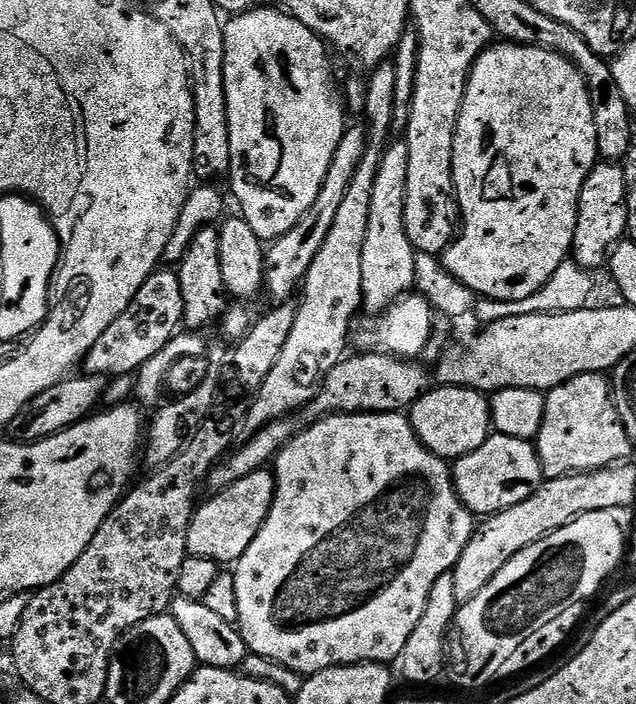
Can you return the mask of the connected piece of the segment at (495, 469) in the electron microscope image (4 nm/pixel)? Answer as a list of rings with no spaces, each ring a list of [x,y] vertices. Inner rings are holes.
[[[499,434],[489,436],[482,446],[478,446],[478,450],[455,461],[452,468],[452,485],[460,501],[476,518],[493,516],[502,510],[510,510],[510,506],[518,506],[518,502],[526,502],[526,498],[530,498],[530,494],[534,494],[545,479],[533,441]]]

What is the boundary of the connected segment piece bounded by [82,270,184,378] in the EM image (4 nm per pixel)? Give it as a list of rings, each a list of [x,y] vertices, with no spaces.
[[[157,270],[146,282],[142,290],[134,294],[134,302],[118,314],[118,318],[98,342],[85,355],[82,368],[87,375],[111,378],[114,376],[131,376],[140,371],[166,342],[170,342],[181,331],[184,322],[184,303],[182,286],[178,282],[178,271]]]

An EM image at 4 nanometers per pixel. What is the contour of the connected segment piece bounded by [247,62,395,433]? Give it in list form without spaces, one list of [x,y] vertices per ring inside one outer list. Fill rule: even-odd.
[[[392,62],[382,63],[371,69],[369,76],[372,77],[366,80],[368,89],[362,113],[363,119],[368,119],[368,149],[358,166],[358,174],[354,174],[354,182],[350,182],[350,190],[346,190],[346,199],[338,209],[334,226],[330,226],[330,234],[326,234],[326,242],[322,242],[322,250],[318,250],[318,254],[314,254],[314,262],[310,262],[302,295],[296,304],[290,338],[286,338],[286,346],[282,346],[282,354],[278,354],[274,370],[266,374],[266,382],[262,382],[256,401],[250,405],[249,433],[258,432],[276,420],[283,420],[303,410],[322,390],[330,370],[334,370],[334,366],[338,366],[349,351],[348,331],[352,328],[352,319],[361,315],[364,303],[362,250],[366,246],[366,230],[370,226],[374,178],[378,174],[384,149],[390,143],[388,135],[394,132],[395,66]]]

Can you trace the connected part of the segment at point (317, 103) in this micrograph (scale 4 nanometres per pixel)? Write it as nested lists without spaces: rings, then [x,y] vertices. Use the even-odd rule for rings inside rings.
[[[252,8],[233,15],[229,19],[232,21],[224,24],[224,81],[230,122],[228,176],[232,180],[232,192],[240,203],[239,215],[265,242],[294,230],[302,214],[314,206],[314,198],[318,198],[318,190],[322,190],[326,170],[330,170],[330,162],[334,162],[334,150],[338,150],[346,127],[346,100],[341,85],[340,88],[336,85],[325,41],[302,26],[298,18],[276,8]]]

